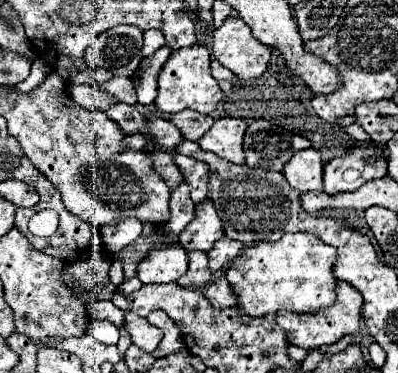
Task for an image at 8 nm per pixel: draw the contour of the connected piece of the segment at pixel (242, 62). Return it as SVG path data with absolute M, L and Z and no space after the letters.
M240 17L226 19L212 33L212 55L240 79L260 77L270 61L272 49L252 37Z

